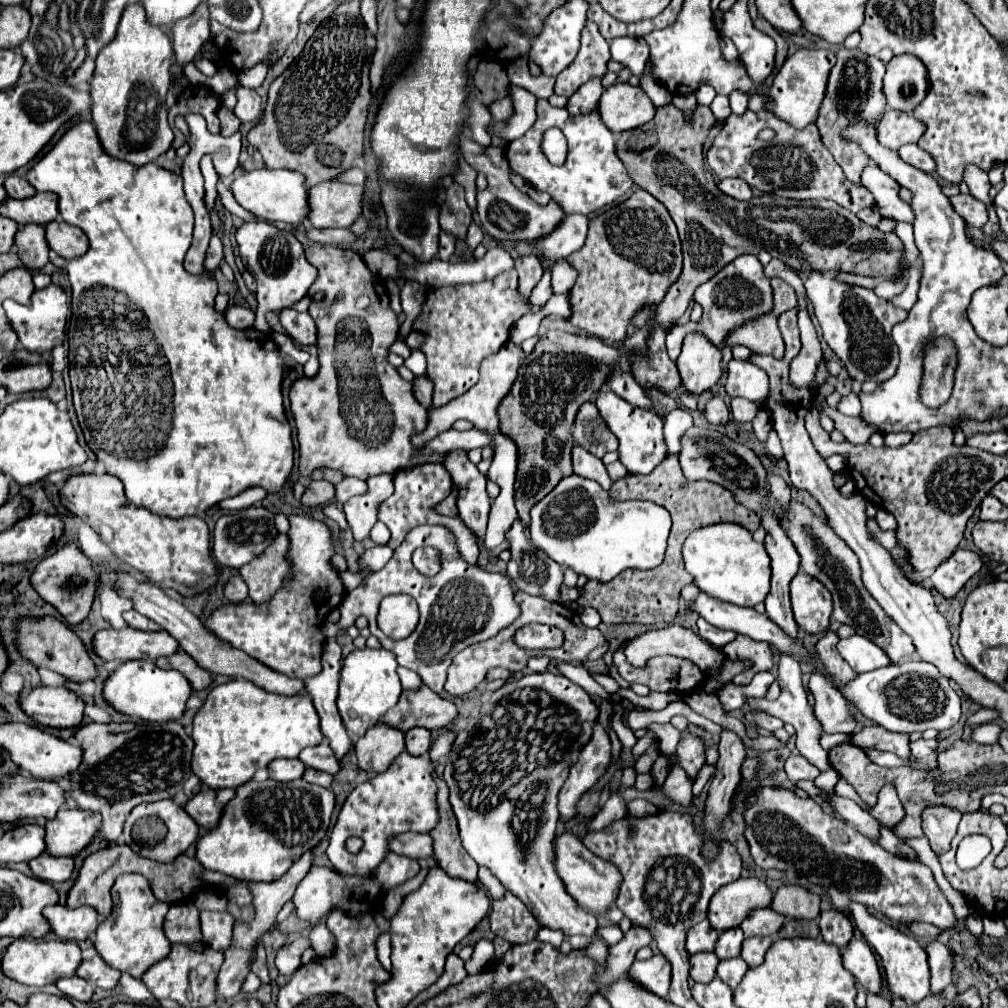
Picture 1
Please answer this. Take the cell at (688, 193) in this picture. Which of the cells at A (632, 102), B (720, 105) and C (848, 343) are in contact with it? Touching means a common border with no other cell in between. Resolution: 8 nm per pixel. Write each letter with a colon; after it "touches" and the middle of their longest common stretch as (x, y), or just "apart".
A: touches (639, 125)
B: touches (712, 112)
C: touches (823, 271)

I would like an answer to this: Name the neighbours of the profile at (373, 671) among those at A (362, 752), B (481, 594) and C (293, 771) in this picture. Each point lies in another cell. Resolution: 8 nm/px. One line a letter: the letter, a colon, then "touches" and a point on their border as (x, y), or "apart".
A: touches (367, 729)
B: touches (394, 653)
C: apart

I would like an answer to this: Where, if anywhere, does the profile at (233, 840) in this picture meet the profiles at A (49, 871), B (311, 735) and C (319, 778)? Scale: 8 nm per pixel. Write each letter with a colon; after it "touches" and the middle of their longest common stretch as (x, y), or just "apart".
A: apart
B: touches (244, 783)
C: touches (315, 783)

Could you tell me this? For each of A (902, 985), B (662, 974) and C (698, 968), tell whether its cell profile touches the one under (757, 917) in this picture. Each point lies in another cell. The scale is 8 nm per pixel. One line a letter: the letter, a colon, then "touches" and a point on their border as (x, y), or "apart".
A: apart
B: apart
C: apart

